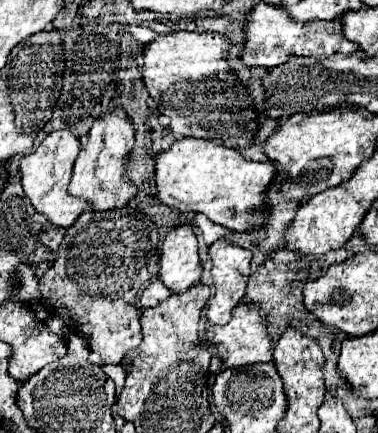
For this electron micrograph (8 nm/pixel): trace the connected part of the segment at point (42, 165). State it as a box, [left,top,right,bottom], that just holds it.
[20,130,90,228]

